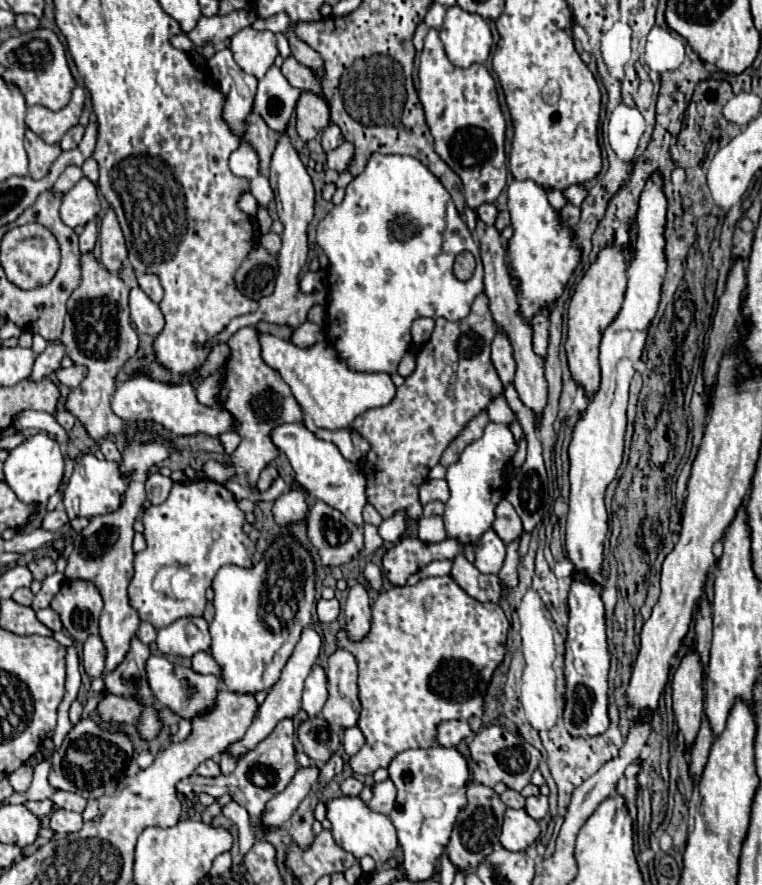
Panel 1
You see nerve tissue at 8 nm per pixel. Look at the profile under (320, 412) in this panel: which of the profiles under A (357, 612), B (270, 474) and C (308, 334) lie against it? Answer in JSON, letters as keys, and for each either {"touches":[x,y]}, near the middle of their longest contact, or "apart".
{"A":"apart","B":"apart","C":{"touches":[306,347]}}

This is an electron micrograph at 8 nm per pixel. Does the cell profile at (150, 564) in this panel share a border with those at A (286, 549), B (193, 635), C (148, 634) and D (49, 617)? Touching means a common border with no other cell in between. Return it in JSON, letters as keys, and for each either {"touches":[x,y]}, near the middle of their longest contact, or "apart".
{"A":{"touches":[229,564]},"B":{"touches":[177,619]},"C":{"touches":[150,623]},"D":"apart"}

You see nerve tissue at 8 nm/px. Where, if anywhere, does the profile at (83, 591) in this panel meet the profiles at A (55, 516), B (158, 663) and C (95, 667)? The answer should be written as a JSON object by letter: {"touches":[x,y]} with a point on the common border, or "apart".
{"A":"apart","B":"apart","C":{"touches":[90,635]}}

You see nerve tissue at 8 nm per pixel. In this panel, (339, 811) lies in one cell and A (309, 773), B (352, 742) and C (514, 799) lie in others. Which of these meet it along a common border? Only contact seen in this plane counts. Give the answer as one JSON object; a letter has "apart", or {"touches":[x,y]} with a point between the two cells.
{"A":"apart","B":"apart","C":"apart"}

